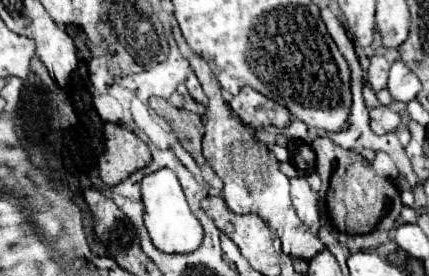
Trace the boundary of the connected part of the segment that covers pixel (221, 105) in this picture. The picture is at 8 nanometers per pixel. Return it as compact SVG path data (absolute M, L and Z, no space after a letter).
M173 22L173 36L181 50L181 54L189 60L193 72L197 74L205 96L209 98L207 110L205 110L205 136L203 136L203 156L207 164L217 172L217 176L223 180L223 200L227 202L229 210L235 214L257 214L267 222L269 228L275 228L275 232L281 238L283 252L291 258L303 258L309 260L317 252L321 252L323 242L311 234L311 230L297 218L295 208L291 206L289 196L289 178L279 170L279 160L275 154L255 138L255 134L245 126L239 116L233 114L229 104L221 96L221 86L217 84L211 68L205 64L205 60L195 54L185 38L181 36L177 24Z

